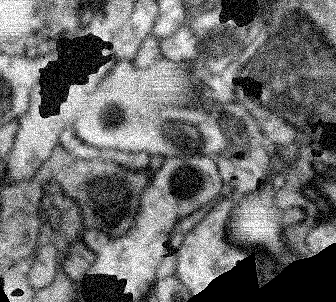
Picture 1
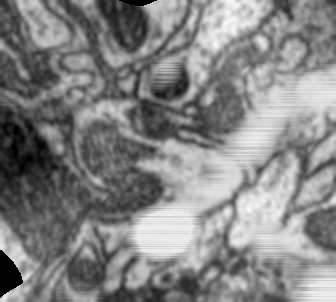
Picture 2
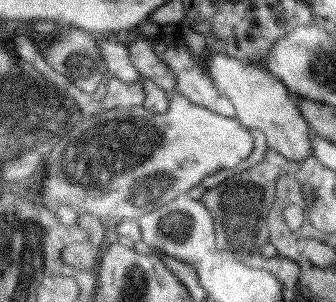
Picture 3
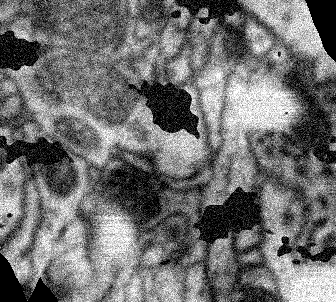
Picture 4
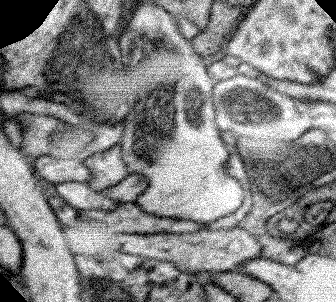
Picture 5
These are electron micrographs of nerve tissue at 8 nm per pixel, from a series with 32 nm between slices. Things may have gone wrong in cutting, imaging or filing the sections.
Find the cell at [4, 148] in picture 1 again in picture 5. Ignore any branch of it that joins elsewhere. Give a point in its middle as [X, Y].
[247, 290]

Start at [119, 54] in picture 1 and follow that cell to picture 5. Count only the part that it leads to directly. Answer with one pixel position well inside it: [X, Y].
[77, 195]

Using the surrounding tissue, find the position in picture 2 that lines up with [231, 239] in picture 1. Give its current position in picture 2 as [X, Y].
[143, 14]

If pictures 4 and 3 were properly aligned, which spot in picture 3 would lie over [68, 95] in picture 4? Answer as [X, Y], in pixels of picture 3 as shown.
[105, 175]

